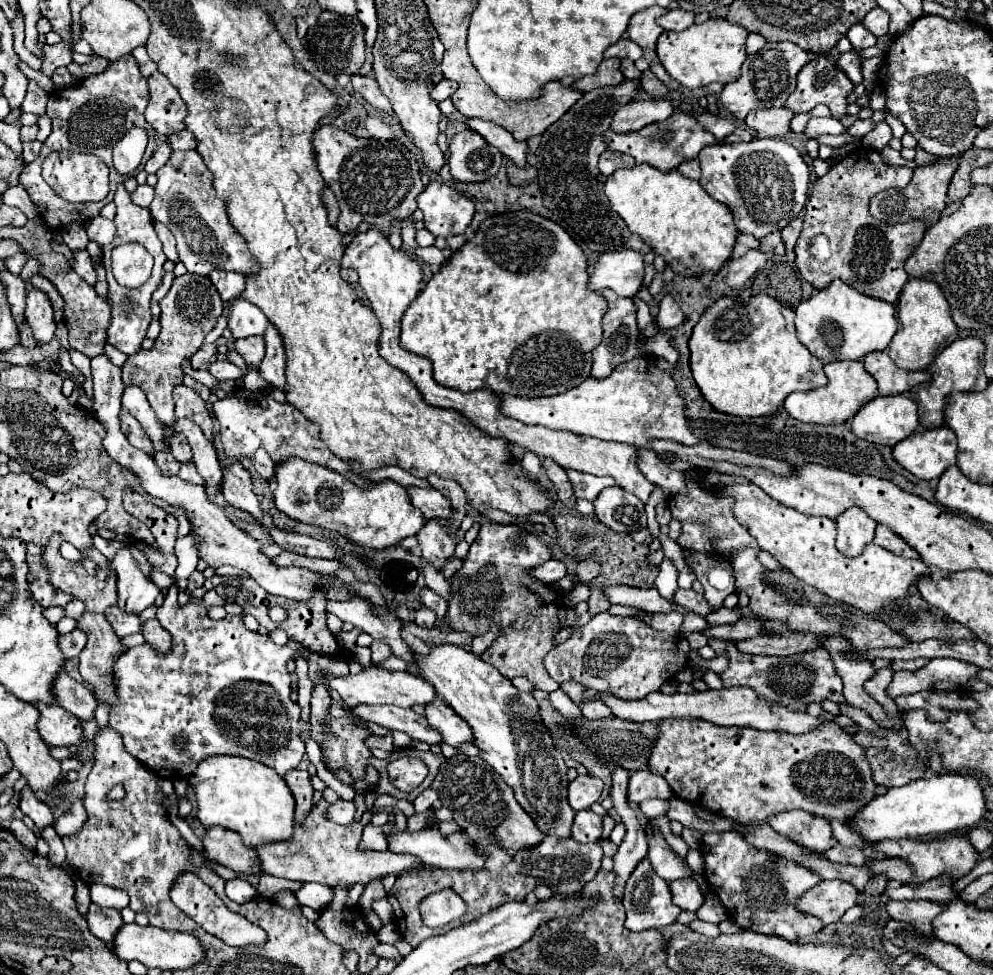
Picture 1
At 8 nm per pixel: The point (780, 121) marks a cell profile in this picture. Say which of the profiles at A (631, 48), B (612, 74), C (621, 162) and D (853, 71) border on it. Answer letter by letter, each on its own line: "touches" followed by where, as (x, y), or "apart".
A: apart
B: apart
C: apart
D: apart

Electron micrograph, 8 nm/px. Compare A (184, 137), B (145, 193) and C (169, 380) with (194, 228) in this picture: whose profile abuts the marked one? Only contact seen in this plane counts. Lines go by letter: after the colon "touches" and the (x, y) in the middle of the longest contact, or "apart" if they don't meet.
A: touches (184, 150)
B: touches (153, 197)
C: touches (198, 274)

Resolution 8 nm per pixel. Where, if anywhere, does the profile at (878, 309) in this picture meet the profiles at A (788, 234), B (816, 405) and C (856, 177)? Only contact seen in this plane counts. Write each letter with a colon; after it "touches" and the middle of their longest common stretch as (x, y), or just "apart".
A: apart
B: touches (842, 360)
C: touches (856, 290)

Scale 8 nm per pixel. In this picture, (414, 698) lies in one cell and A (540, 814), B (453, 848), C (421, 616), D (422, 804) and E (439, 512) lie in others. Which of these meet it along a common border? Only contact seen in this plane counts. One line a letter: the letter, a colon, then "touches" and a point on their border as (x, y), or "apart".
A: touches (428, 682)
B: apart
C: apart
D: apart
E: apart

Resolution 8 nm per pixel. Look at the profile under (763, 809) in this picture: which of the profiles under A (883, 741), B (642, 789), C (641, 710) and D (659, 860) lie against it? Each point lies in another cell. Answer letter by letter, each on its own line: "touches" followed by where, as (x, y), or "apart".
A: touches (866, 758)
B: touches (663, 779)
C: touches (742, 726)
D: apart

